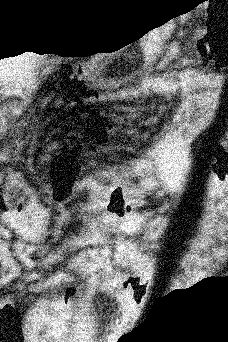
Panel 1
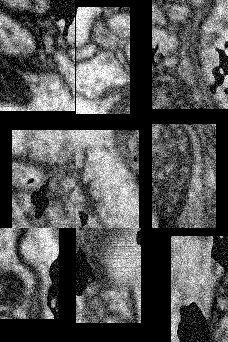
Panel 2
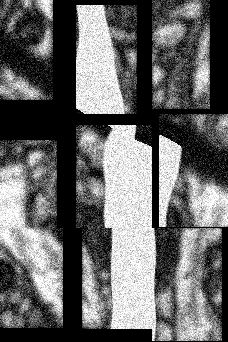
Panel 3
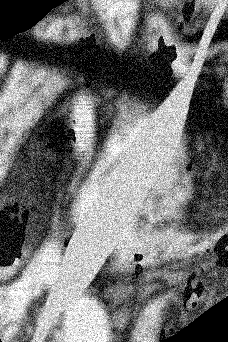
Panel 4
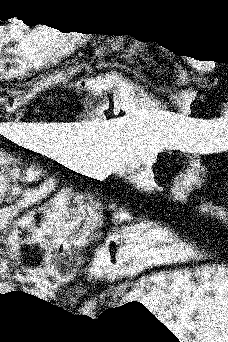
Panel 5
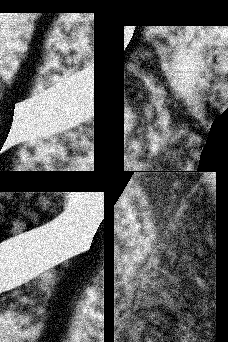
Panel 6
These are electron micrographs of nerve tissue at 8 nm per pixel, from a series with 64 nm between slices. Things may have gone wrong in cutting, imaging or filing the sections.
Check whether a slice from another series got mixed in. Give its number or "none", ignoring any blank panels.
6

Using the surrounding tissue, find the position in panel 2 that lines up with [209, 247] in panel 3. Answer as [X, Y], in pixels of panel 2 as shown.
[203, 286]

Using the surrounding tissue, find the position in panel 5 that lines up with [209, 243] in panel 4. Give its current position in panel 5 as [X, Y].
[106, 76]

